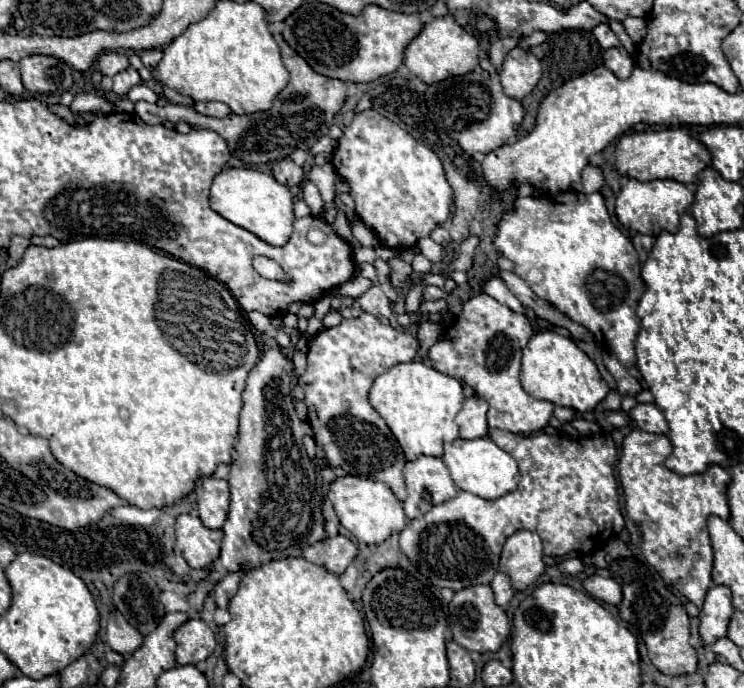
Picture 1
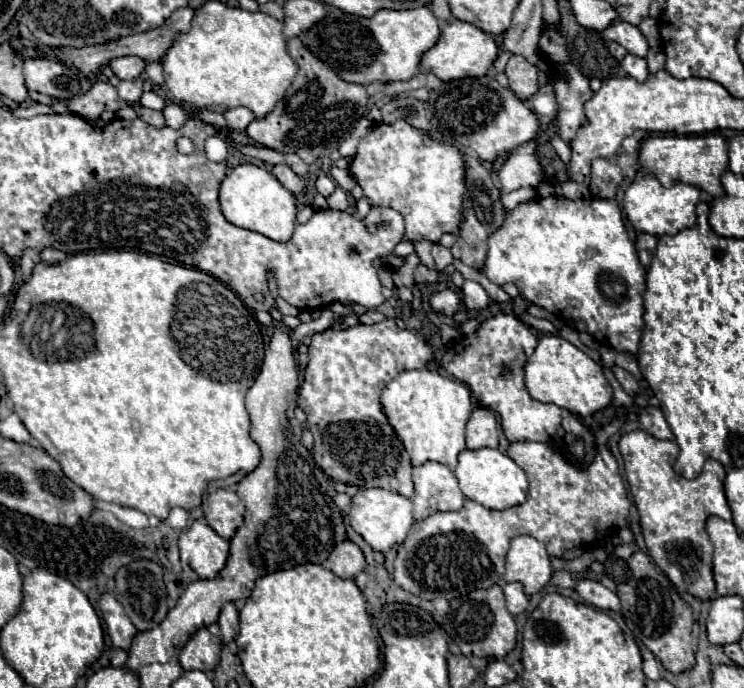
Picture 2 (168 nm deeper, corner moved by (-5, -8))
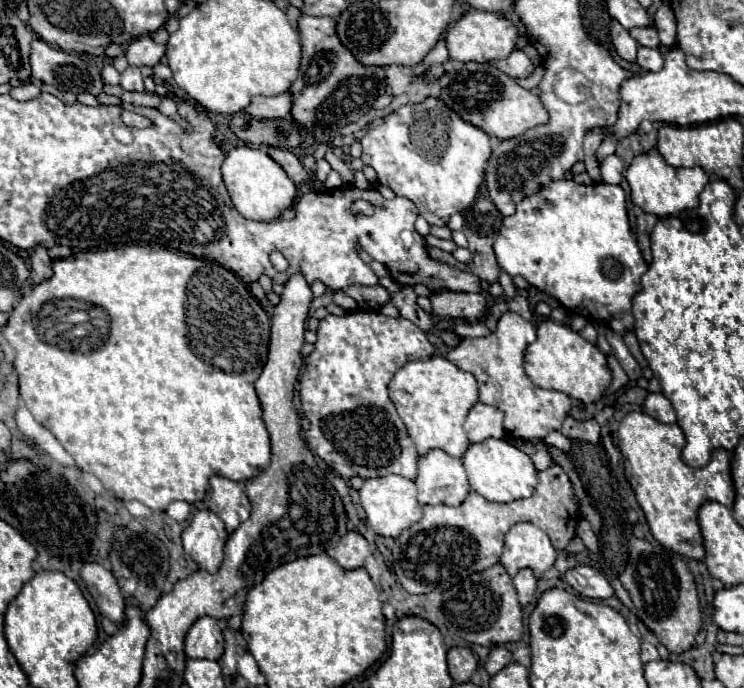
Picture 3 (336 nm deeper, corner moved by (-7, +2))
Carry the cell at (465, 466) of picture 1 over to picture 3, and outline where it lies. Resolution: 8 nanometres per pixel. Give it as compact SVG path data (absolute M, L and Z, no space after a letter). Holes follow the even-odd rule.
M488 438L480 444L470 444L462 456L462 464L466 468L470 488L490 502L512 502L518 498L528 498L538 484L536 468L530 456L506 440Z

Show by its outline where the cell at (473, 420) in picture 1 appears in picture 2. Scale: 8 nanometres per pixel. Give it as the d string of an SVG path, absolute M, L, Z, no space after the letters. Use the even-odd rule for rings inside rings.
M474 408L466 424L466 448L498 448L498 422L494 412L486 408Z

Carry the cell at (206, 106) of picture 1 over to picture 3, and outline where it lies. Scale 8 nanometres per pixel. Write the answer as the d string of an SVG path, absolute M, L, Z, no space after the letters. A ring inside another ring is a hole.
M290 92L274 96L274 98L266 98L266 96L256 96L252 98L250 106L244 110L248 114L252 114L254 118L286 118L290 116Z

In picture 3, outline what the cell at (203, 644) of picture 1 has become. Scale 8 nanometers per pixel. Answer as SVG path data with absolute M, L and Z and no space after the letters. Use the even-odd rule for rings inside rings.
M204 616L192 624L186 634L184 652L188 658L220 660L224 652L224 636L216 618Z

